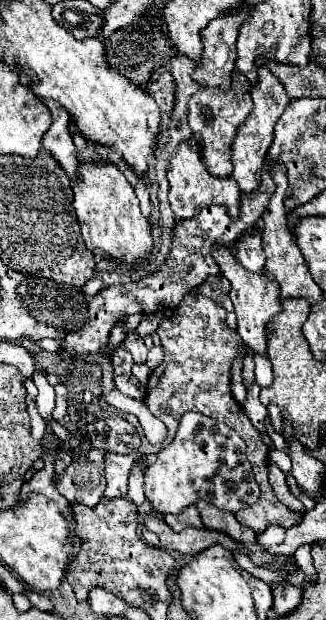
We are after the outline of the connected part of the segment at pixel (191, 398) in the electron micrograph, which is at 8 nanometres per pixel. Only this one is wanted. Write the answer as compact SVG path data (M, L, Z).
M185 296L171 318L163 318L159 322L157 334L163 342L165 358L163 362L151 372L147 382L147 396L145 404L149 410L167 426L167 438L163 444L171 444L175 430L179 426L179 420L185 412L193 410L199 414L205 414L217 422L227 424L233 428L247 444L247 458L253 466L253 474L261 486L261 496L257 504L237 512L237 520L243 526L253 528L255 532L265 532L269 524L279 524L283 528L291 528L297 524L297 514L289 510L283 502L277 500L269 480L267 480L267 466L269 466L269 446L261 440L261 434L255 430L247 414L243 412L241 404L231 394L231 366L237 360L237 356L243 356L243 384L249 388L255 382L255 362L253 352L243 344L237 330L227 326L225 320L227 312L213 300L205 296Z

